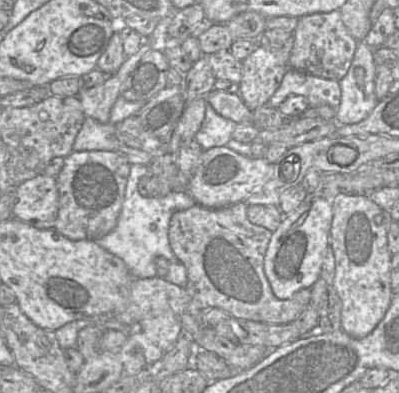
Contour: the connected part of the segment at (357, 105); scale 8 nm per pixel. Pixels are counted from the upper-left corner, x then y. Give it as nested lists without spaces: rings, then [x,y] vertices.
[[[359,42],[347,74],[339,81],[341,101],[335,109],[334,120],[338,125],[355,124],[366,119],[378,102],[373,52],[365,42]]]

